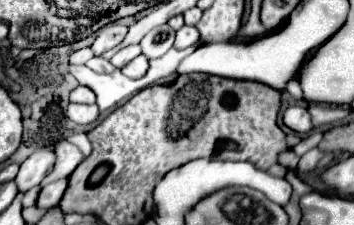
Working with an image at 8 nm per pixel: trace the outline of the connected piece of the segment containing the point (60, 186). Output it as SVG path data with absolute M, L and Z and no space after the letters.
M60 178L60 180L52 182L52 184L46 184L42 188L36 204L40 208L54 208L54 206L58 206L60 200L62 200L62 194L66 190L66 186L68 186L68 178Z

